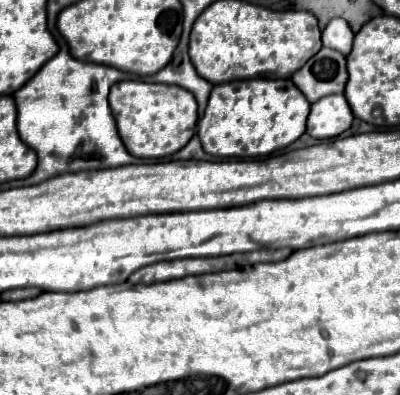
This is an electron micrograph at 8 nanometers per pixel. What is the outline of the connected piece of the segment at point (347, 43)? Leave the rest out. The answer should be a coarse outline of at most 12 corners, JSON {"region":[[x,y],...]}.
{"region":[[342,18],[330,20],[322,32],[326,48],[352,50],[354,32]]}

